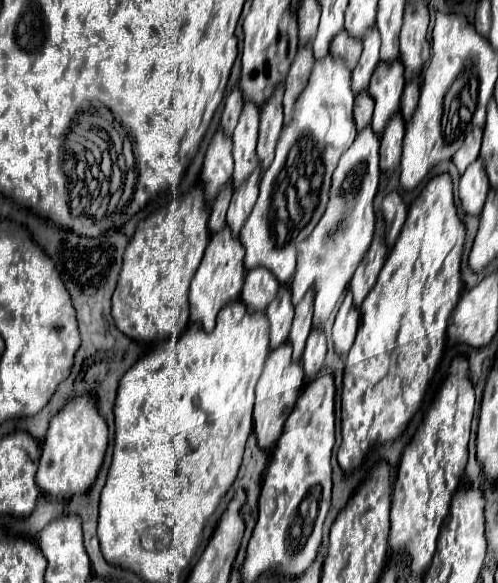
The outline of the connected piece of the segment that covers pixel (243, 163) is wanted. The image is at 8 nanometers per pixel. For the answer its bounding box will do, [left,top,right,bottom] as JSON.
[233,102,259,188]

